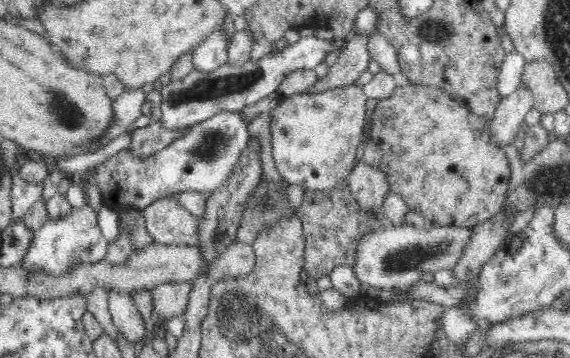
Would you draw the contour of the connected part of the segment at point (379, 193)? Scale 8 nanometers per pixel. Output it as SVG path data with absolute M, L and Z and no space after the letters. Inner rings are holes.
M361 160L353 166L346 184L362 211L372 215L373 222L379 222L380 226L390 226L383 217L383 200L391 187L379 168L369 166Z

